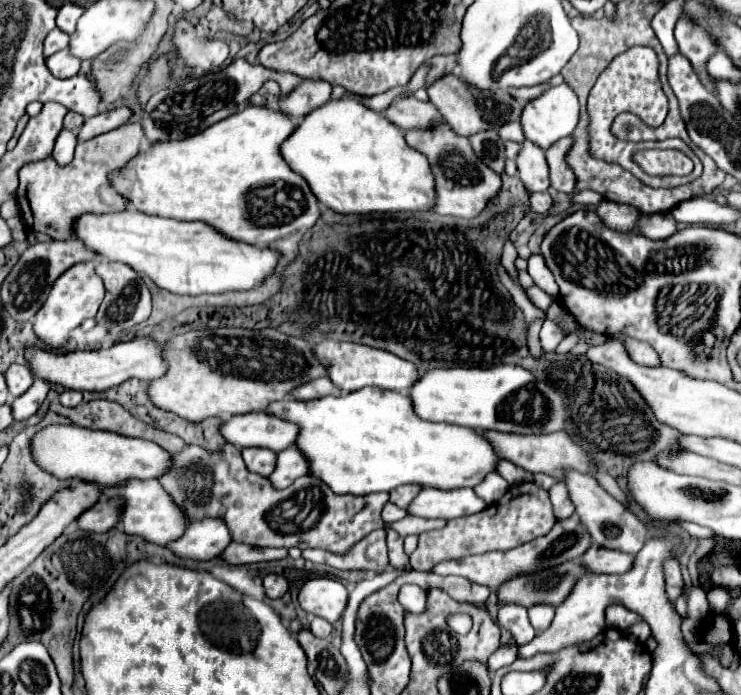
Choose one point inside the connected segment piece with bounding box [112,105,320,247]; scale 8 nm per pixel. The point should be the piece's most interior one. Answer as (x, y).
(220, 176)

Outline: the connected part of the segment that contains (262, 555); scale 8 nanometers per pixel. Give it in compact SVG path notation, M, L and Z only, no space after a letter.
M230 543L222 553L222 559L230 565L246 565L246 563L260 563L260 561L278 561L288 557L286 549L256 549L242 543Z

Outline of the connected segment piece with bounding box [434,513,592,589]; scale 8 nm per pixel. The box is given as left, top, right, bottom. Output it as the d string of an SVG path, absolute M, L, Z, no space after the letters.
M576 513L568 519L558 521L550 533L546 533L544 537L536 537L530 543L524 543L516 549L510 551L492 551L492 553L484 553L484 555L472 555L472 557L464 557L458 561L442 561L438 563L434 569L438 575L460 575L466 577L474 583L486 585L490 589L498 589L498 585L502 585L508 577L518 575L518 573L526 573L526 571L540 571L546 567L554 567L560 565L564 561L570 559L578 559L584 555L584 551L592 545L592 537L588 533L588 529L584 529L584 525L580 525L580 517L576 517Z

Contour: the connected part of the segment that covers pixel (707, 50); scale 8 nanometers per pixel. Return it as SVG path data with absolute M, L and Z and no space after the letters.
M684 17L676 23L674 37L678 41L680 53L692 63L700 81L706 85L708 91L712 91L716 95L716 81L712 81L712 77L706 71L708 57L712 57L718 51L716 45L712 45L712 37L708 37L708 33L700 33L700 29L696 29L696 25L688 25L688 21L684 21Z

